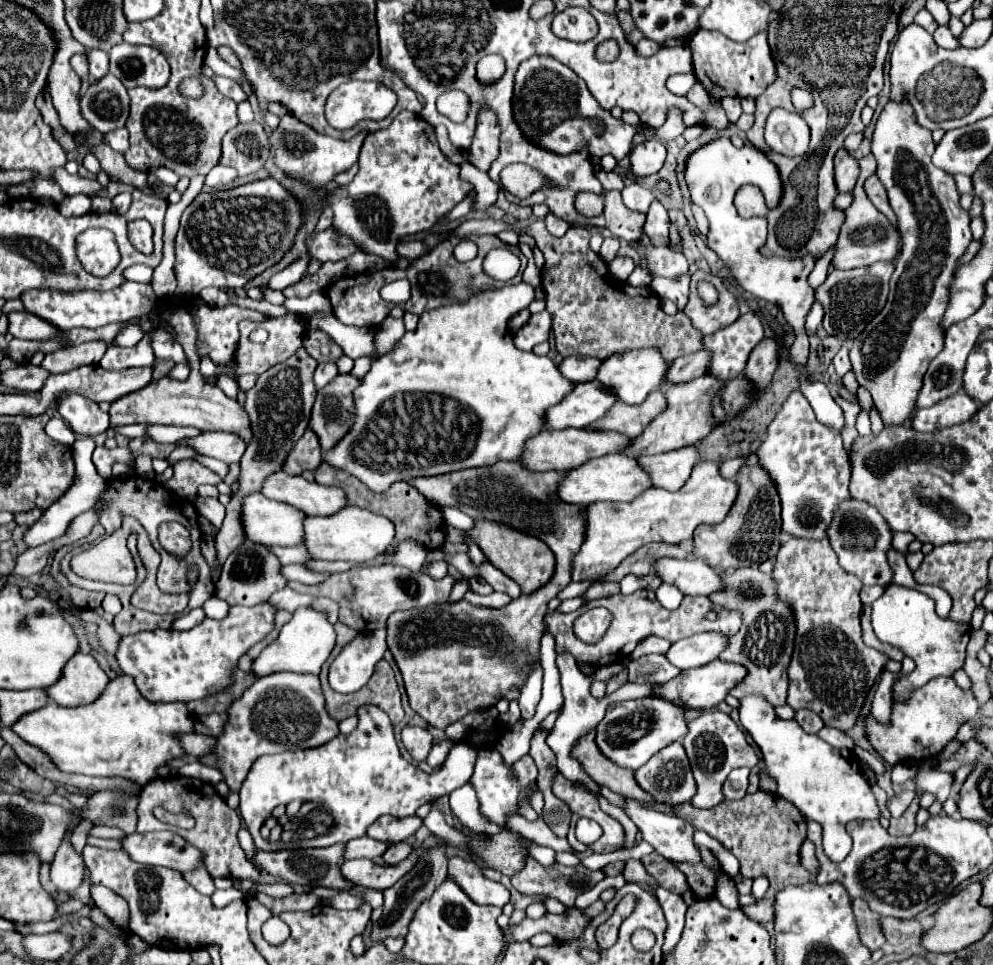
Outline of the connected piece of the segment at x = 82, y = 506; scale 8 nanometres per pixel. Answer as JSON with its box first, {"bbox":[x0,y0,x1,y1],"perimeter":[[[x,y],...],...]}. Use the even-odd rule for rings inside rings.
{"bbox":[23,437,107,547],"perimeter":[[[83,437],[83,439],[77,439],[77,441],[73,443],[73,461],[75,461],[75,467],[77,467],[77,481],[73,481],[73,485],[41,515],[41,519],[23,533],[23,541],[25,541],[27,547],[43,545],[43,543],[51,541],[53,537],[59,537],[61,533],[65,533],[65,529],[69,527],[69,523],[71,523],[77,515],[81,515],[83,511],[91,509],[91,507],[97,503],[97,499],[105,493],[105,489],[107,489],[107,479],[103,479],[103,477],[97,473],[93,461],[91,461],[93,449],[95,449],[95,441],[93,441],[91,437]]]}

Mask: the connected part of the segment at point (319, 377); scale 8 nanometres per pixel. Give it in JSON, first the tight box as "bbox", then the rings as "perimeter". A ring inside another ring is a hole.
{"bbox":[315,363,337,389],"perimeter":[[[319,363],[319,367],[315,369],[315,385],[317,385],[317,389],[325,387],[335,375],[337,375],[337,365],[335,363]]]}

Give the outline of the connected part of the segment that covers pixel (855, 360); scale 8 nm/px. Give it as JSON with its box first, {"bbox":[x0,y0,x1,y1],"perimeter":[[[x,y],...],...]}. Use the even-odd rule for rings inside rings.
{"bbox":[849,103,971,425],"perimeter":[[[887,103],[881,111],[873,139],[871,151],[879,163],[877,177],[887,189],[889,203],[897,215],[897,227],[903,237],[903,251],[897,259],[897,267],[891,277],[891,291],[887,305],[883,311],[873,317],[873,321],[865,327],[865,333],[853,341],[853,349],[849,353],[853,371],[857,375],[859,385],[867,387],[873,395],[873,401],[881,413],[885,425],[905,423],[915,411],[915,399],[921,389],[923,375],[937,353],[941,353],[945,345],[945,331],[941,325],[941,315],[945,315],[945,307],[949,305],[949,285],[953,283],[955,271],[959,269],[959,259],[965,255],[971,243],[969,229],[969,213],[959,205],[959,191],[955,179],[943,169],[935,167],[931,155],[935,151],[935,143],[931,139],[931,131],[923,129],[915,123],[913,109],[907,103]]]}

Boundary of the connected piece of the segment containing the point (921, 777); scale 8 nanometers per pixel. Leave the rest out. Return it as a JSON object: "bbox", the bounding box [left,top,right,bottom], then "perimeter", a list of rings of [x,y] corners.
{"bbox":[917,767,953,801],"perimeter":[[[923,767],[917,775],[917,789],[937,795],[937,801],[945,801],[953,789],[953,773],[941,773],[933,767]]]}

